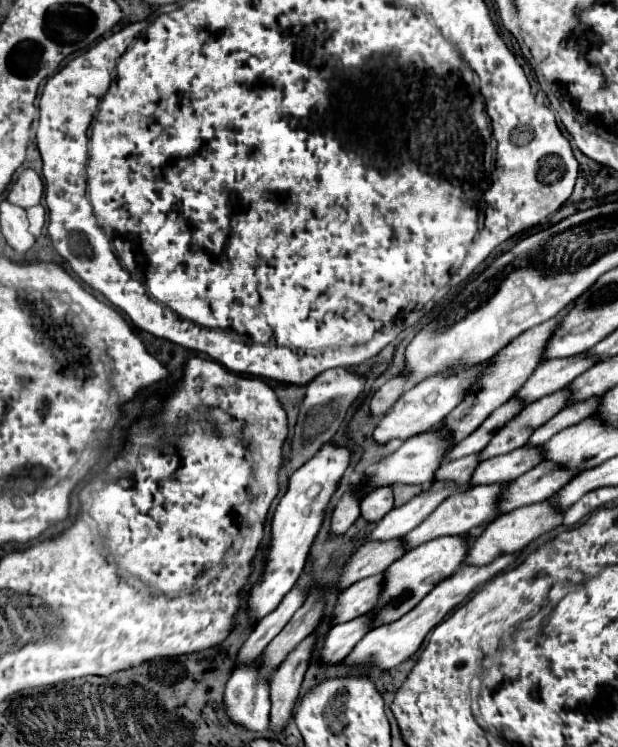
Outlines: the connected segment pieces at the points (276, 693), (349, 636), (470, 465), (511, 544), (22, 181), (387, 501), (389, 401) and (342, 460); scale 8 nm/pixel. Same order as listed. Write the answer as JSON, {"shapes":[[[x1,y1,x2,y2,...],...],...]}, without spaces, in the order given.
{"shapes":[[[310,633,302,643,296,645,296,649,290,651,290,657,286,657,282,665,278,665,270,685,270,699,272,699,270,729,272,731,282,731,282,727,288,723,292,715,314,647,316,647,316,633]],[[366,613,362,617,356,617,352,621,346,621,342,625,332,627,332,631,328,633,324,647,320,651,320,657,328,663,336,663,342,661,352,649,354,645,368,633,372,631,372,623,374,623,374,613]],[[472,453,470,457,462,457,458,461,442,463,436,471,436,479,452,479,456,483,466,483,474,475,474,469,478,467,478,455]],[[540,501,534,505,526,505,522,509,512,509,510,513,500,515,496,521,492,521,492,525,488,525,484,529,484,533,474,541,474,545,470,547,470,553,466,555,464,565,488,565,494,557,502,555,502,553,514,553,524,549,530,541,538,539,540,535,556,529,558,525,562,525,564,519,564,511,558,509,552,501]],[[26,169,18,177,18,181,12,185,12,189,8,193,8,201,22,209,28,209,28,207,40,203,42,189,44,189,44,185,42,185,40,177,32,169]],[[382,485,382,489,374,489,374,493,368,493,362,503,362,517,366,521,380,521,392,507,394,507,394,485]],[[406,371,400,373,398,377,390,379,388,383,384,383,372,397,370,401,370,411,376,417,384,417,390,411,390,405,394,405,394,401,398,401,398,397,404,393,406,389]],[[326,443,310,461,306,461,290,477,288,491,282,497,282,501,278,503,274,519,272,519,272,541,270,541,270,549,268,549,266,571,262,575,262,581,250,591,250,597,248,597,248,607,256,621,260,621,262,617,266,617,270,611,274,611,278,607,282,597,292,589,298,575,302,573,308,551,324,523,326,507,328,507,332,495,336,493,338,483,352,461,352,455,354,453,350,447]]]}

